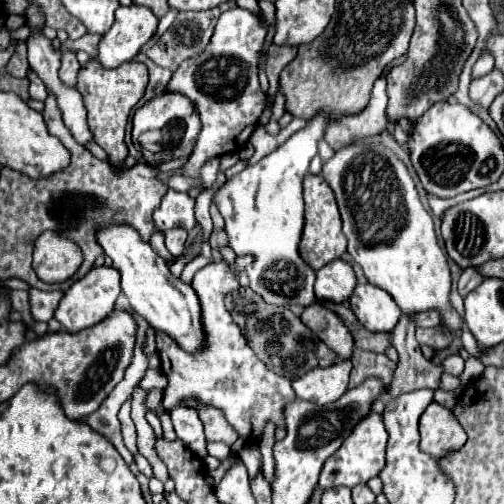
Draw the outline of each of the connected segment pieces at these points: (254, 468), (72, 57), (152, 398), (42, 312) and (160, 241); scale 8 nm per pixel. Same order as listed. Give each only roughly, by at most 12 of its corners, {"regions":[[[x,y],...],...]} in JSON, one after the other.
{"regions":[[[256,444],[238,452],[240,460],[254,478],[260,468],[260,450]],[[72,50],[62,52],[60,78],[76,86],[80,64]],[[152,388],[146,394],[146,410],[164,412],[162,390]],[[30,290],[32,316],[48,322],[62,292]],[[154,232],[150,238],[152,250],[164,260],[172,260],[168,248],[164,246],[164,234]]]}

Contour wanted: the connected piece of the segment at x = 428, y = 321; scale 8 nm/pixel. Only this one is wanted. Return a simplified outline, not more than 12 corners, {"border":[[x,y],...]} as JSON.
{"border":[[434,310],[417,314],[416,327],[437,327],[440,316]]}

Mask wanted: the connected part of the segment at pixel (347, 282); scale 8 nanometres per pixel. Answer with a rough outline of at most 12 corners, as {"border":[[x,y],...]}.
{"border":[[334,260],[316,272],[322,302],[342,304],[356,286],[354,270]]}

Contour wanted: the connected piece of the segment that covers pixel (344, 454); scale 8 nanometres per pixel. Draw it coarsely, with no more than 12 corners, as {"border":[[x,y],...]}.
{"border":[[368,414],[324,462],[320,488],[366,484],[386,464],[388,432]]}

